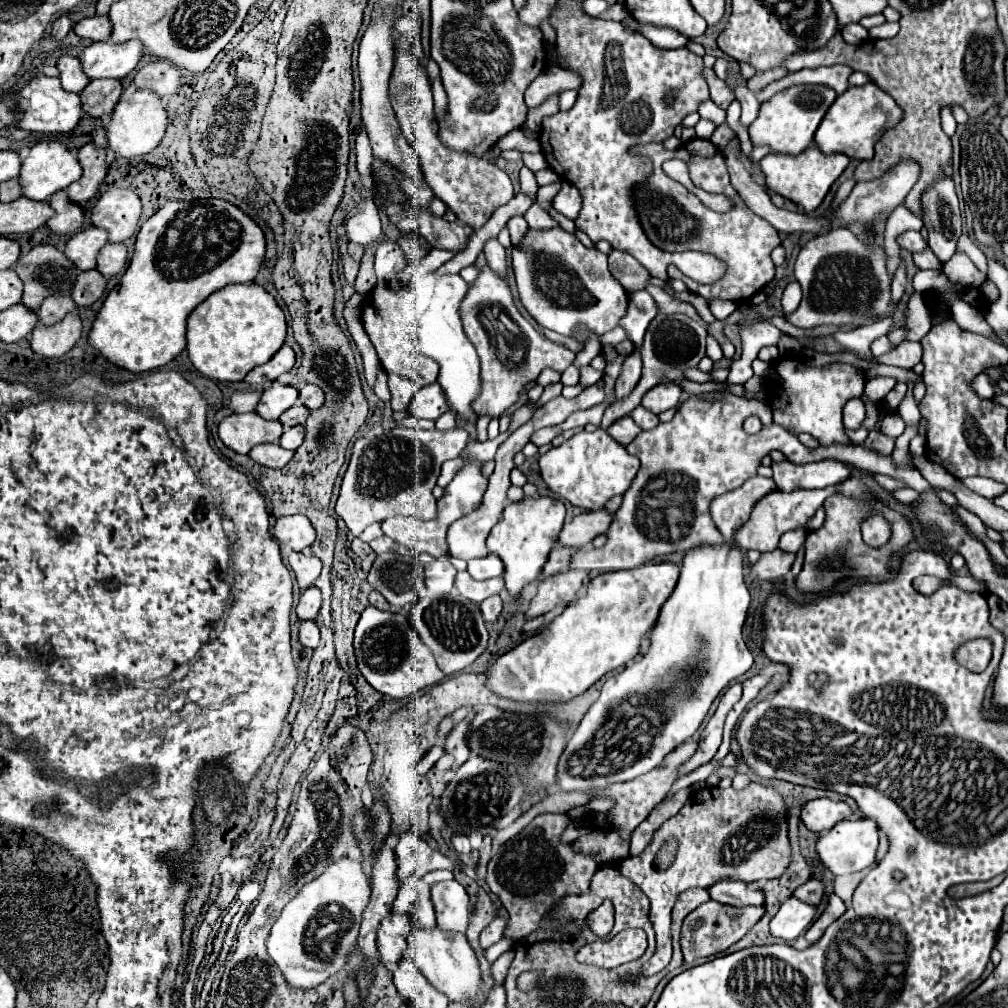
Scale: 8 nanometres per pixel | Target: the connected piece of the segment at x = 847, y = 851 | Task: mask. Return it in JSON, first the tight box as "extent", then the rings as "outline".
{"extent":[816,819,878,875],"outline":[[[846,819],[838,823],[832,831],[822,833],[816,843],[818,855],[822,863],[834,875],[848,875],[862,869],[868,869],[876,863],[876,849],[878,849],[878,827],[872,819]]]}

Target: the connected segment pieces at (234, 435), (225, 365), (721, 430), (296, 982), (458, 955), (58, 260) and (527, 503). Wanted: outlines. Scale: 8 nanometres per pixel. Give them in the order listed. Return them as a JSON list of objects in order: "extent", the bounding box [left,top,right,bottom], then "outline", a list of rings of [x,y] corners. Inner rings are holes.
[{"extent":[218,411,282,453],"outline":[[[256,411],[232,413],[220,421],[218,435],[222,443],[236,453],[248,453],[254,445],[278,443],[282,435],[282,423],[266,421]]]},{"extent":[188,283,286,381],"outline":[[[256,283],[226,285],[208,295],[188,317],[188,357],[206,377],[242,381],[248,371],[270,361],[286,339],[286,317],[276,299]]]},{"extent":[570,393,930,571],"outline":[[[724,393],[724,397],[720,401],[700,401],[698,397],[690,397],[686,403],[682,403],[682,407],[676,411],[674,419],[668,423],[660,423],[654,429],[642,431],[640,437],[636,437],[626,449],[632,455],[638,455],[640,459],[640,471],[634,477],[630,489],[624,493],[624,501],[622,507],[614,513],[614,521],[608,529],[608,541],[602,549],[580,549],[576,559],[572,559],[570,567],[574,569],[586,569],[586,571],[618,571],[618,569],[634,569],[634,567],[642,567],[648,561],[652,561],[654,557],[666,557],[678,551],[692,551],[696,547],[702,545],[722,545],[724,537],[718,531],[718,527],[712,523],[710,517],[710,503],[712,499],[738,489],[746,479],[756,475],[756,467],[760,465],[760,459],[764,455],[768,455],[772,449],[778,449],[784,453],[784,457],[796,465],[804,465],[804,463],[812,463],[812,461],[820,461],[820,459],[828,459],[832,455],[836,455],[838,459],[848,459],[848,463],[852,463],[854,467],[872,471],[872,473],[882,473],[882,475],[890,475],[896,479],[902,479],[904,483],[908,483],[908,487],[916,489],[918,493],[924,493],[926,489],[930,489],[930,485],[926,483],[926,479],[920,475],[918,469],[904,469],[904,471],[896,471],[896,467],[892,465],[890,457],[882,457],[870,449],[858,447],[858,445],[840,445],[840,443],[832,443],[832,445],[820,445],[816,449],[804,447],[796,435],[792,435],[790,431],[784,431],[782,427],[776,427],[773,422],[771,409],[763,402],[756,399],[742,399],[736,397],[732,393]],[[757,415],[764,426],[760,433],[756,435],[746,435],[742,429],[744,419],[749,416]]]},{"extent":[268,859,370,989],"outline":[[[340,859],[320,877],[300,889],[300,893],[282,909],[268,937],[268,955],[278,965],[282,977],[292,989],[316,989],[334,973],[340,973],[352,953],[362,913],[370,901],[370,883],[362,873],[360,861]]]},{"extent":[408,927,482,1003],"outline":[[[434,927],[432,931],[422,931],[422,929],[412,929],[408,937],[408,955],[414,959],[416,967],[424,973],[424,977],[448,997],[450,1003],[474,1003],[480,985],[482,985],[482,975],[478,967],[478,959],[466,939],[456,939],[456,943],[448,943],[444,939],[444,933]]]},{"extent":[14,245,80,311],"outline":[[[36,245],[30,253],[26,253],[18,259],[14,269],[24,283],[22,303],[26,307],[30,307],[32,311],[36,311],[40,307],[40,303],[50,295],[70,295],[70,291],[76,283],[76,277],[80,273],[80,269],[62,251],[58,251],[54,245]]]},{"extent":[486,497,566,599],"outline":[[[532,497],[524,499],[520,503],[510,503],[504,509],[504,515],[500,523],[490,531],[486,547],[488,553],[494,553],[502,559],[504,563],[504,583],[506,583],[506,593],[510,599],[516,599],[528,583],[536,581],[542,573],[544,563],[548,561],[550,549],[558,543],[558,535],[564,527],[564,515],[566,509],[562,501],[550,499],[550,497]]]}]

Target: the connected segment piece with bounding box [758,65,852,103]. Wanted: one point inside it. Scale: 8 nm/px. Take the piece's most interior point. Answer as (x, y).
(836, 76)

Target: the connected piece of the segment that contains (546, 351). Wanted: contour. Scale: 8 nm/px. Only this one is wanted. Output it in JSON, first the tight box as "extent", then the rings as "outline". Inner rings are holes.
{"extent":[464,253,574,417],"outline":[[[482,253],[478,255],[476,263],[482,267],[482,273],[472,283],[472,291],[468,291],[468,303],[464,303],[464,331],[474,343],[482,363],[482,393],[474,407],[478,415],[500,417],[520,399],[520,391],[532,383],[542,369],[552,367],[556,371],[564,371],[572,365],[574,353],[558,343],[548,341],[522,317],[514,305],[508,285],[504,279],[496,279],[496,275],[488,271]]]}

